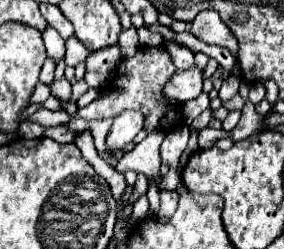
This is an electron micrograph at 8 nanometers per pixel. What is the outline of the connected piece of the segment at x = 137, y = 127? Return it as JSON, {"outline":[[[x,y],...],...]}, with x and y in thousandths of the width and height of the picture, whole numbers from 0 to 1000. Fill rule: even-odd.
{"outline":[[[433,446],[419,470],[405,470],[391,526],[377,542],[377,598],[384,606],[419,606],[433,598],[447,574],[461,574],[475,558],[475,542],[504,518],[504,462],[489,462],[489,446]]]}

